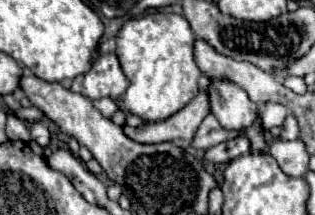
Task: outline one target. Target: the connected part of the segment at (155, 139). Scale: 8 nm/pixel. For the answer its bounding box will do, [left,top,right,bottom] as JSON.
[123,90,209,144]

